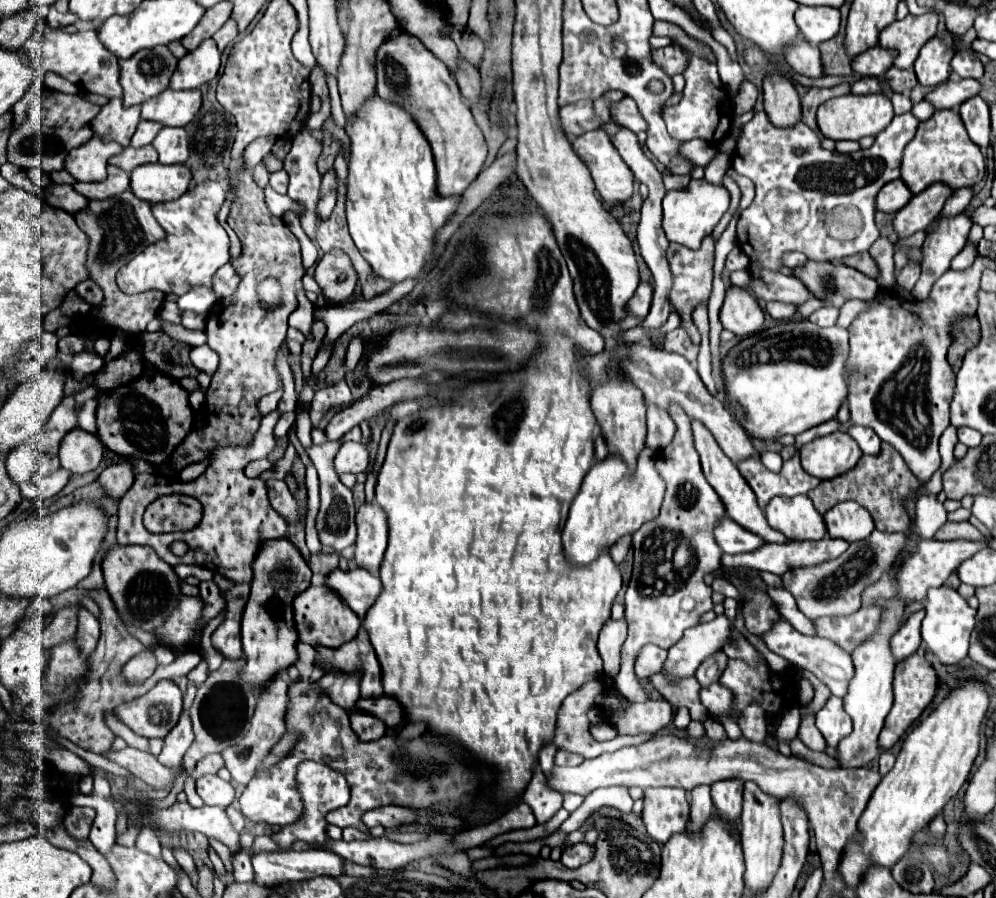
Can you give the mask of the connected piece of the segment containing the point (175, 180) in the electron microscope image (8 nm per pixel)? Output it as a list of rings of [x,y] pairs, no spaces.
[[[156,162],[134,168],[130,174],[130,188],[140,200],[158,204],[180,198],[190,188],[190,180],[192,174],[184,164],[162,166]]]

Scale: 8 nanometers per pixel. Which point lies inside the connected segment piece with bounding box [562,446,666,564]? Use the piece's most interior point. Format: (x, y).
(613, 500)

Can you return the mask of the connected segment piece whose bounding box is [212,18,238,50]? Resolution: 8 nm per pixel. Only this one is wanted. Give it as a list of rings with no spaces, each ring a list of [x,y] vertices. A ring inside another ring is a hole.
[[[230,18],[230,20],[212,36],[212,40],[218,44],[220,50],[224,50],[236,36],[238,36],[238,26],[236,26],[236,22]]]

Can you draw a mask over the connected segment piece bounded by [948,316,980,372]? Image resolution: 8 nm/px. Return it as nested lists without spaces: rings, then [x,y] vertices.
[[[972,316],[972,320],[960,320],[960,324],[956,324],[956,336],[952,336],[952,344],[948,348],[948,362],[954,372],[960,370],[966,350],[972,350],[972,346],[976,346],[978,342],[980,342],[978,318]]]

